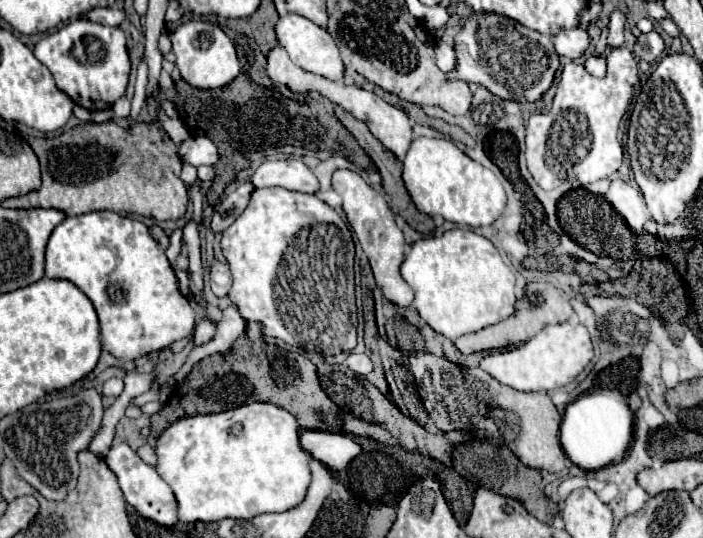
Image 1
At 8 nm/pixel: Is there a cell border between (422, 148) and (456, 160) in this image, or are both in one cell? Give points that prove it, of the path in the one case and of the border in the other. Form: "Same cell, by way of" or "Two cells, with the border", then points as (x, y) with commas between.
Same cell, by way of (438, 157)

